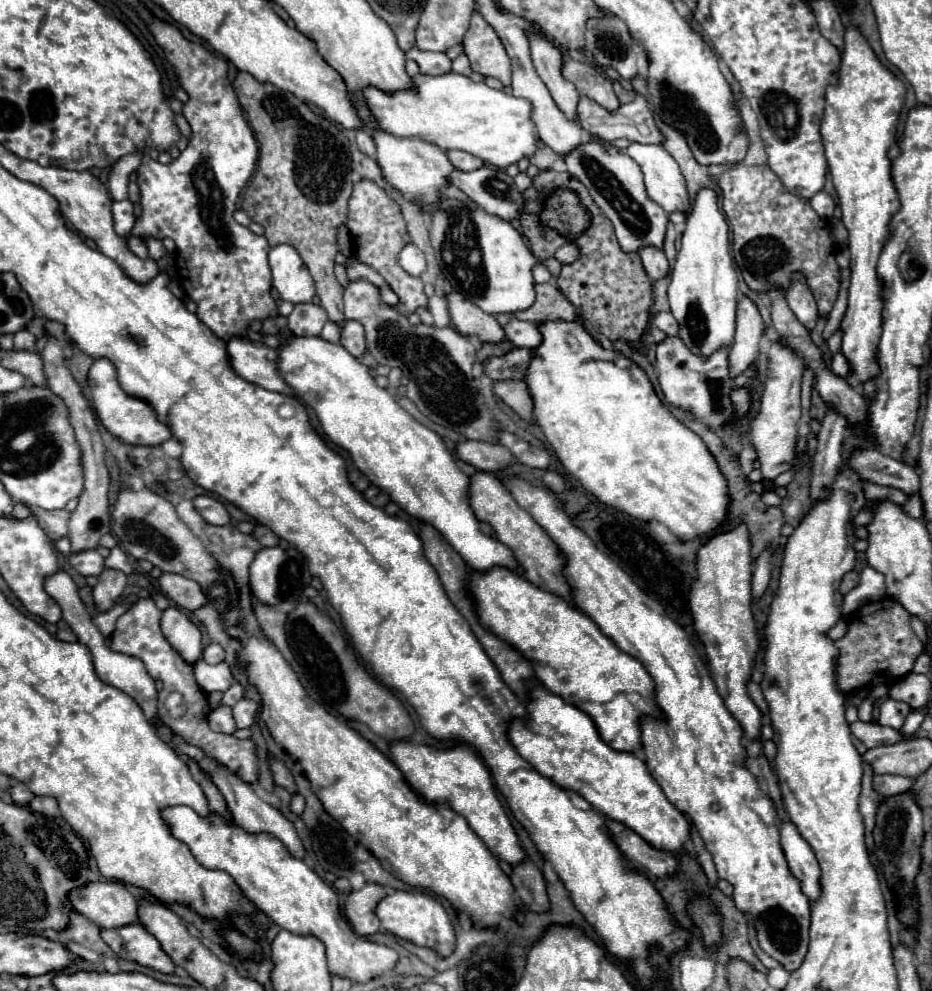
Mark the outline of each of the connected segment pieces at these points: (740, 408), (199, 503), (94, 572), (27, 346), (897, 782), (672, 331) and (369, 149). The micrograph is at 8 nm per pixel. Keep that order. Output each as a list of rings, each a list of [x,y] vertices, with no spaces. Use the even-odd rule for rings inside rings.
[[[744,388],[734,390],[734,392],[732,392],[732,402],[734,402],[734,406],[736,406],[736,416],[744,416],[744,414],[748,412],[750,404],[752,404],[750,392],[744,390]]]
[[[196,496],[192,500],[198,514],[212,526],[226,526],[230,524],[230,514],[224,508],[224,504],[212,496]]]
[[[84,550],[70,556],[70,564],[82,576],[100,576],[104,570],[104,558],[96,550]]]
[[[20,330],[14,334],[14,346],[16,350],[26,350],[26,352],[38,352],[36,350],[36,338],[28,330]]]
[[[874,776],[874,790],[882,796],[896,796],[902,792],[910,792],[916,786],[916,778],[908,776]]]
[[[658,312],[652,320],[654,326],[658,326],[662,332],[666,332],[668,336],[678,336],[678,322],[674,320],[674,316],[670,312]]]
[[[358,130],[356,132],[356,144],[358,144],[358,148],[360,148],[360,152],[364,152],[366,156],[370,156],[370,158],[374,158],[374,140],[372,140],[372,136],[366,132],[366,130]]]

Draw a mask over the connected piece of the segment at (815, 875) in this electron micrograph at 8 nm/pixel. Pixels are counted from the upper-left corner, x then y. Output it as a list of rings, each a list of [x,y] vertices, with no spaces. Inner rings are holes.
[[[790,820],[780,824],[780,836],[792,874],[802,882],[802,892],[810,898],[810,902],[814,902],[820,896],[820,866],[812,848]]]

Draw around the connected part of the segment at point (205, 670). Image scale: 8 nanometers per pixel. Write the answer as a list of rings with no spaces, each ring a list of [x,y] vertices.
[[[198,660],[194,664],[194,676],[196,676],[198,686],[204,692],[214,692],[214,690],[226,692],[230,688],[230,684],[234,682],[232,668],[226,662],[212,666],[212,664],[206,664],[204,660]]]

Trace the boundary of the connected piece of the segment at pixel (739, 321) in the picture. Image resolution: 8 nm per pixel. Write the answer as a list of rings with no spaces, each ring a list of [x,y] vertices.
[[[746,296],[740,298],[736,312],[736,338],[730,350],[730,372],[732,376],[744,372],[748,364],[758,358],[758,342],[764,334],[764,322],[758,308]]]

